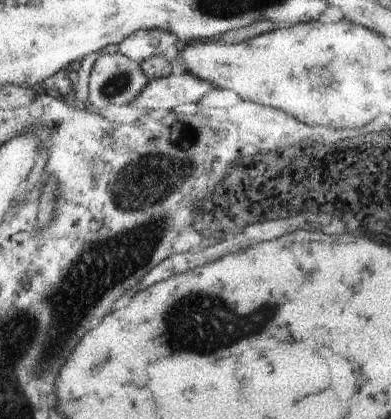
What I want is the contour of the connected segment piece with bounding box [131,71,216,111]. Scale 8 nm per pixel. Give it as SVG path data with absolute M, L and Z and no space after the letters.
M185 71L181 75L150 80L145 90L131 102L131 106L146 110L165 108L173 111L175 107L185 103L200 103L207 92L216 90L213 86Z

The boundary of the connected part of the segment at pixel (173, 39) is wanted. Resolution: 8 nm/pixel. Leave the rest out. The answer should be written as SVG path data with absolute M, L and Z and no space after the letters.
M139 30L124 40L118 52L137 62L145 62L150 58L165 54L171 46L180 45L175 32L165 30Z

